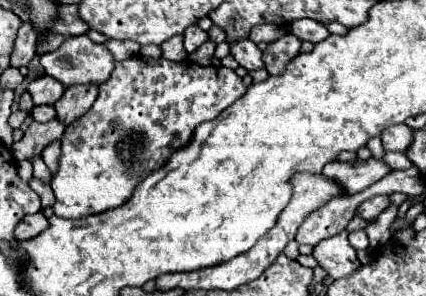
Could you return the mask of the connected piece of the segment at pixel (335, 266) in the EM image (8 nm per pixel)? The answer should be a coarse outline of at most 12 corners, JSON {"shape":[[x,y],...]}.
{"shape":[[342,230],[316,244],[312,256],[332,278],[358,270]]}

